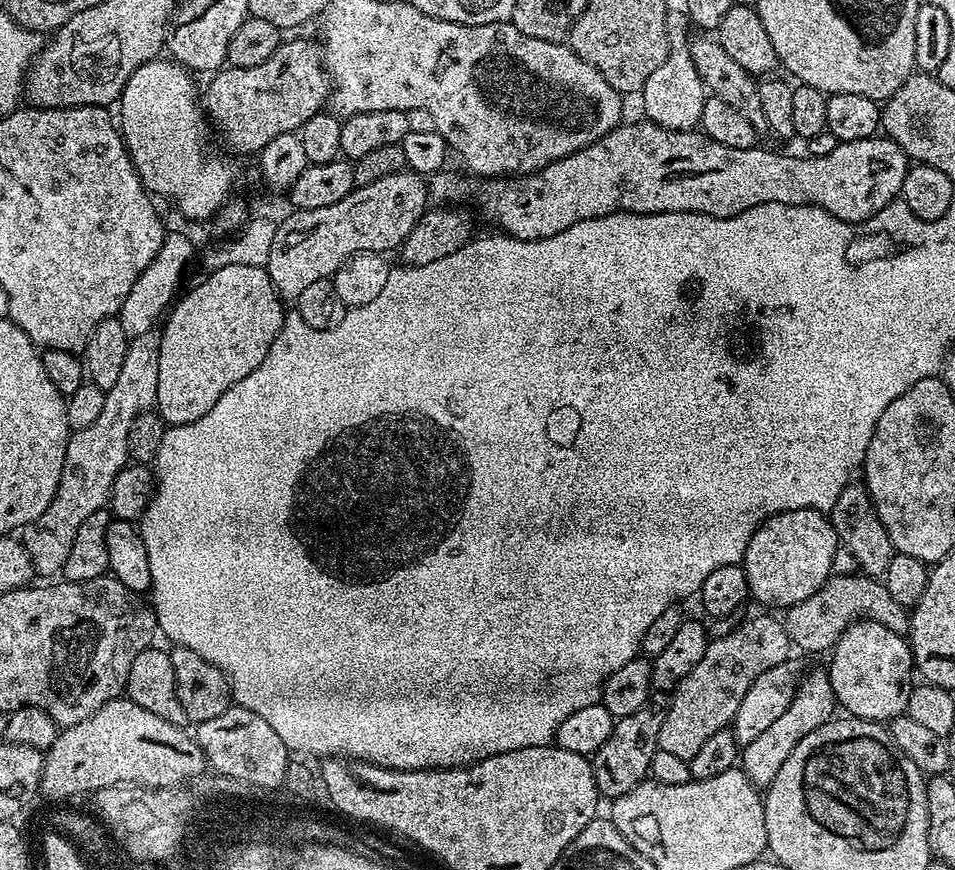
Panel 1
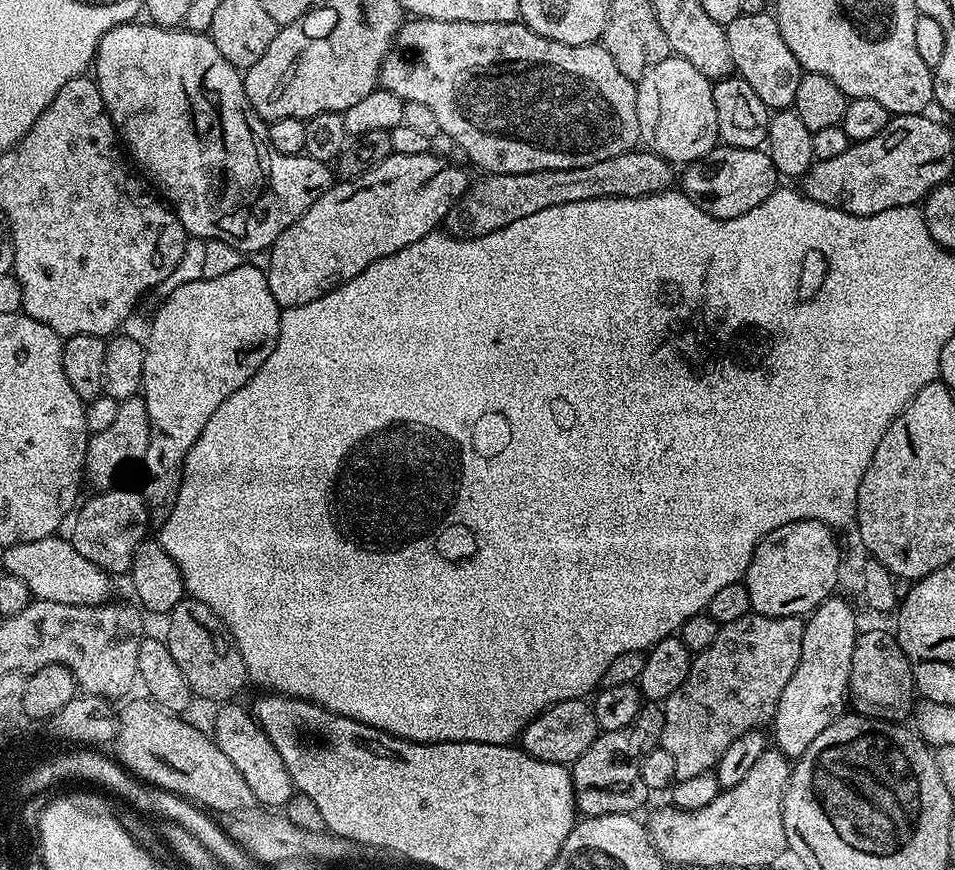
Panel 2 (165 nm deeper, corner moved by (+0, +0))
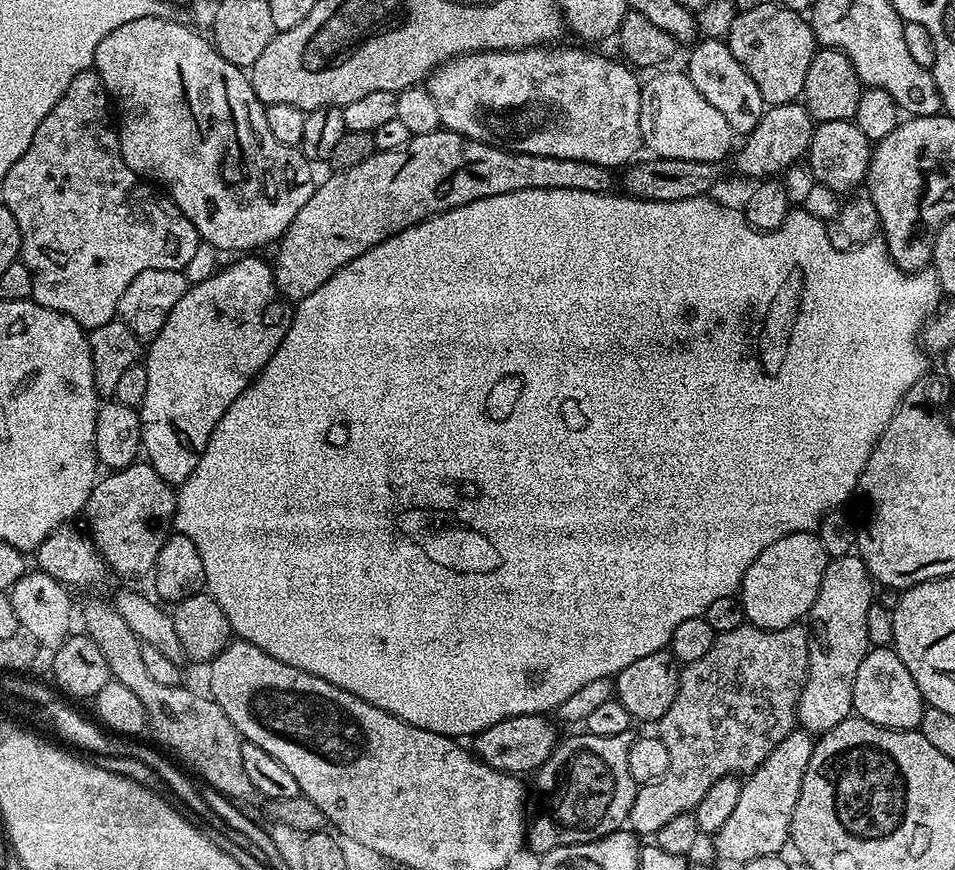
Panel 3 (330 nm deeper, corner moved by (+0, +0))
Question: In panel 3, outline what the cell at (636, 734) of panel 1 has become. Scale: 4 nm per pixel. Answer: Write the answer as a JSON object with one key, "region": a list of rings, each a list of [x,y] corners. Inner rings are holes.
{"region":[[[585,731],[581,736],[568,736],[557,743],[556,749],[550,754],[550,758],[546,758],[546,762],[542,762],[542,766],[536,769],[530,780],[530,788],[536,791],[536,796],[540,799],[540,809],[536,812],[536,817],[529,819],[526,824],[526,844],[530,849],[533,848],[536,854],[543,854],[554,850],[558,846],[574,846],[575,844],[585,844],[591,840],[601,840],[604,836],[608,836],[611,832],[621,831],[627,825],[628,815],[630,814],[630,806],[634,806],[634,798],[636,797],[636,789],[638,785],[634,782],[634,778],[630,778],[630,765],[626,759],[626,754],[630,754],[630,746],[634,739],[631,731],[622,734],[614,734],[614,738],[598,738],[598,734],[590,734]]]}

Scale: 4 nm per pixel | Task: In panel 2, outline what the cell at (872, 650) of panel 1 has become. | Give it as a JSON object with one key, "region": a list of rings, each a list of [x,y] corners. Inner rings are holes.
{"region":[[[864,632],[856,637],[854,654],[850,662],[850,680],[848,682],[850,704],[861,716],[870,716],[873,720],[900,722],[904,715],[914,708],[914,681],[912,667],[896,641],[895,635],[888,632]]]}

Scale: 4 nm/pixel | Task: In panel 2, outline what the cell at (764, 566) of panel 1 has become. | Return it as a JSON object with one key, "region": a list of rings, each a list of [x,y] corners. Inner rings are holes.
{"region":[[[799,520],[778,530],[770,530],[758,542],[750,566],[744,569],[743,584],[750,594],[752,612],[758,616],[798,616],[811,614],[816,607],[837,591],[836,579],[840,576],[840,548],[832,537],[833,529],[817,520]]]}

